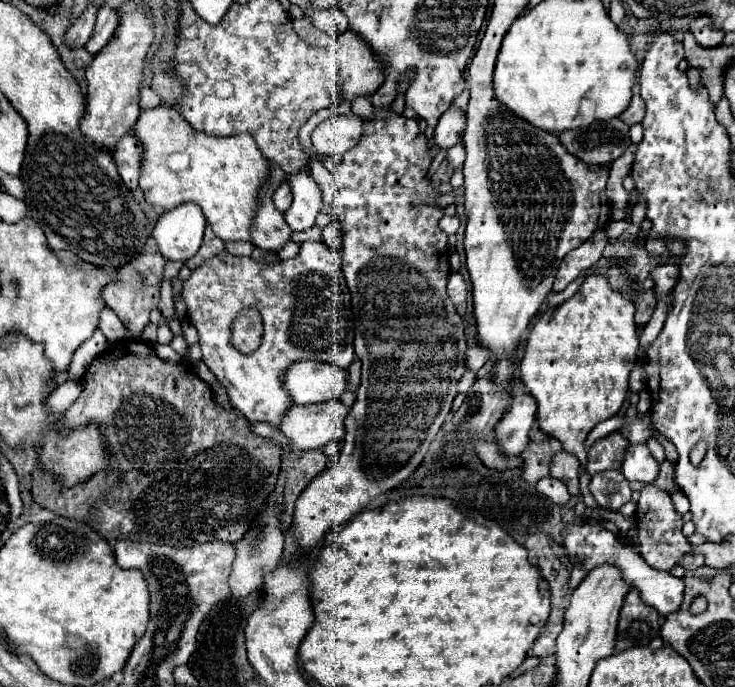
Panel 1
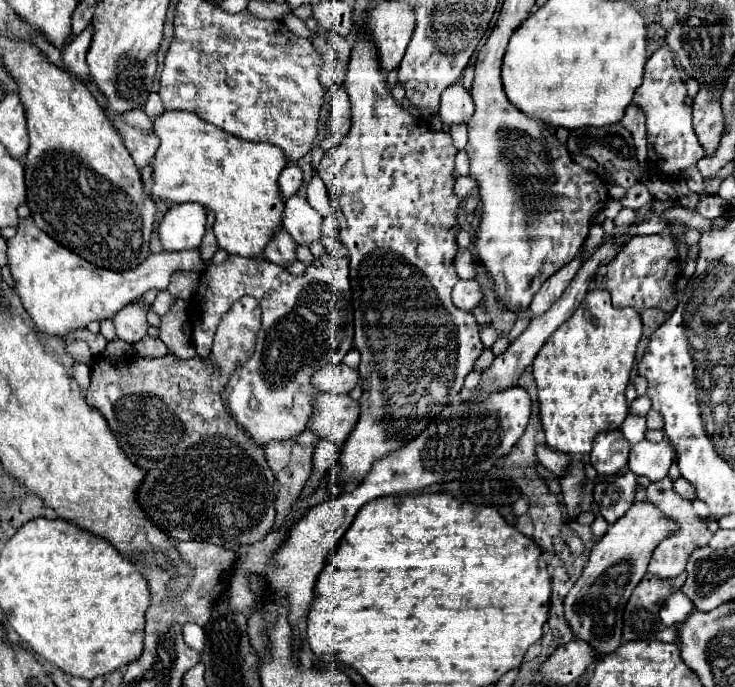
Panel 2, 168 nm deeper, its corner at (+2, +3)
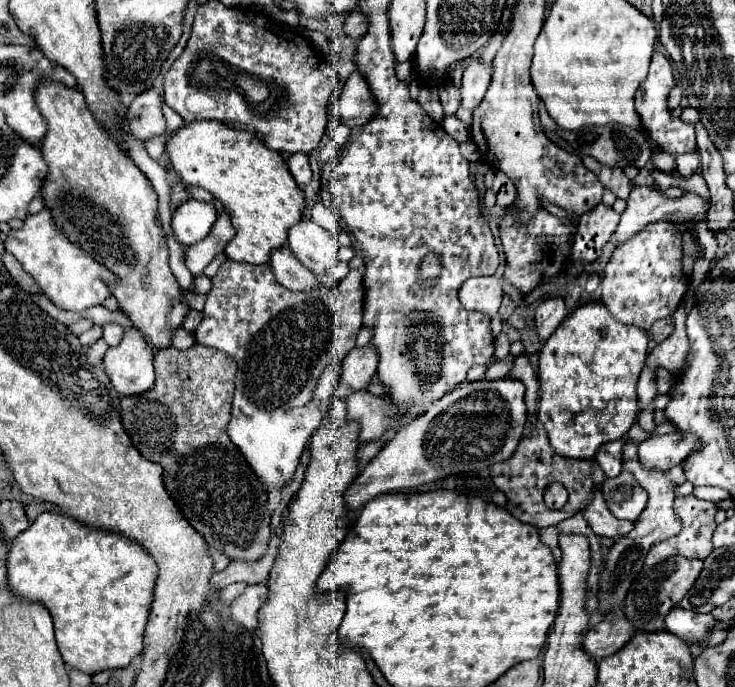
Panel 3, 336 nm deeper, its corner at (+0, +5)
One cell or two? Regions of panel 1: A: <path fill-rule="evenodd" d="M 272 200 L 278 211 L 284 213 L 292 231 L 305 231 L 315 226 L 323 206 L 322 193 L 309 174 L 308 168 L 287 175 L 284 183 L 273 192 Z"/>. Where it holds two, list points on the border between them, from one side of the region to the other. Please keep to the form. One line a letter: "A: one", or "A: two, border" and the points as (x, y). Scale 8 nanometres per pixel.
A: two, border (287, 179), (292, 198), (285, 212)

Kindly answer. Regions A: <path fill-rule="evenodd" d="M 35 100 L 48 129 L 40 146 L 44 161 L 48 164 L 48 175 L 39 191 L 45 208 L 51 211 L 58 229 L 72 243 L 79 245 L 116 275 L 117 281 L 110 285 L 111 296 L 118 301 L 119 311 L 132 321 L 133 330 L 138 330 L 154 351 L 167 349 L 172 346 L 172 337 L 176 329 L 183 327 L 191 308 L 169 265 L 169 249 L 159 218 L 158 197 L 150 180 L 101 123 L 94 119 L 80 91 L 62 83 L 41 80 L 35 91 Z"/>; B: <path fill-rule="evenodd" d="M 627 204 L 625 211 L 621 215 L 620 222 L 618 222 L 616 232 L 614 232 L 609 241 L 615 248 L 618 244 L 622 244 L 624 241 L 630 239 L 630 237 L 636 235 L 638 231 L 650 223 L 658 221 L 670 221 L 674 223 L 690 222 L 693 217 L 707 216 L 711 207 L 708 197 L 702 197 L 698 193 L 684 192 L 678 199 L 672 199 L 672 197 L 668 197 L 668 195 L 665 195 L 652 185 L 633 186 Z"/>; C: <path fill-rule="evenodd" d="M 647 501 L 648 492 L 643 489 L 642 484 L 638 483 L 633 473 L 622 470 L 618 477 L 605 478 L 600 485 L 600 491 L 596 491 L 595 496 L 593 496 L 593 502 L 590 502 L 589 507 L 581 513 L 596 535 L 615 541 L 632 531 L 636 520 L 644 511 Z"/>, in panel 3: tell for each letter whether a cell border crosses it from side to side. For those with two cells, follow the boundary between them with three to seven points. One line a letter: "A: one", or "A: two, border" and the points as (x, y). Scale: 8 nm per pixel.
A: one
B: one
C: two, border (600, 491), (611, 512), (618, 518), (634, 522)

